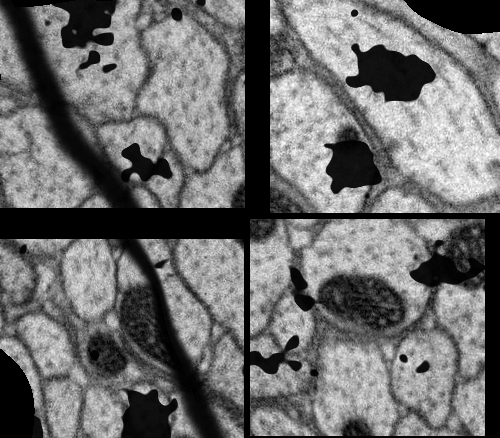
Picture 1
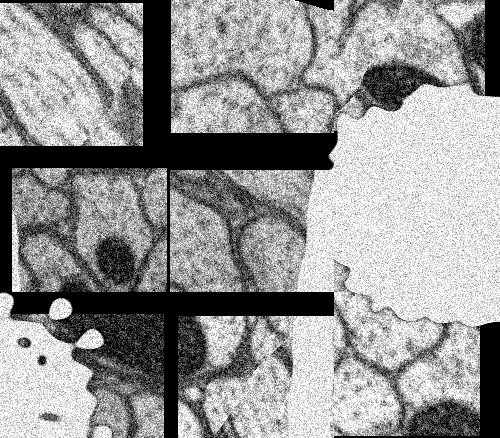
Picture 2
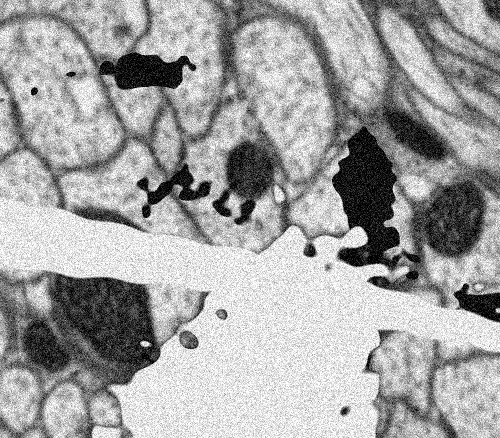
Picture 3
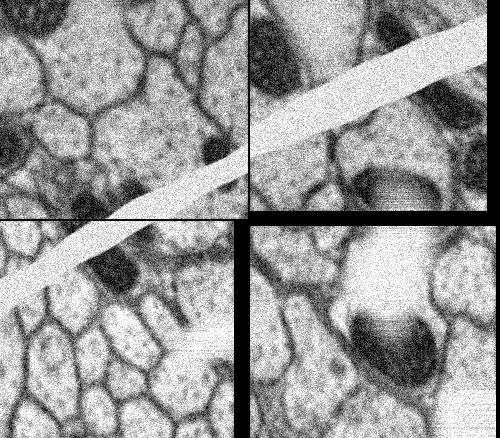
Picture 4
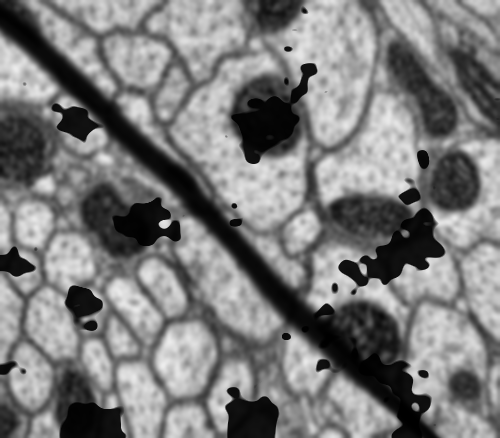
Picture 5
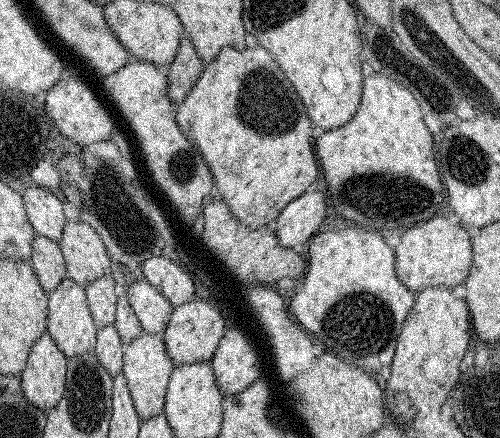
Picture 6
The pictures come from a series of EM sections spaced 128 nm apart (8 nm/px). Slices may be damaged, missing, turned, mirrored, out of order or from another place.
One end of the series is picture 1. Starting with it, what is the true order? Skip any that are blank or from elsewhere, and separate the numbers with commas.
1, 2, 3, 4, 5, 6

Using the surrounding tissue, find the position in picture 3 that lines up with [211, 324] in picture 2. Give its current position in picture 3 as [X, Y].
[160, 310]

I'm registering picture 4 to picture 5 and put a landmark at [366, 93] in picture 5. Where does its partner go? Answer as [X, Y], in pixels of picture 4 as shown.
[365, 40]

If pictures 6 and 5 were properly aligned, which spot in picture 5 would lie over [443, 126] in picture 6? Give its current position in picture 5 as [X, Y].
[441, 136]

